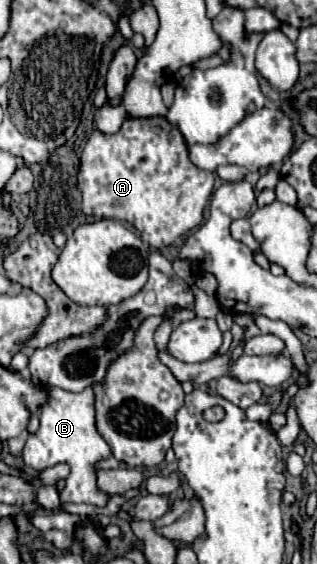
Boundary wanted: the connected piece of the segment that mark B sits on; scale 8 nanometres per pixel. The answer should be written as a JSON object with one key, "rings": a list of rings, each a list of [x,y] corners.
{"rings":[[[49,388],[47,398],[41,404],[41,426],[35,434],[29,434],[23,448],[25,466],[33,470],[45,470],[59,462],[67,462],[71,466],[71,474],[65,488],[61,490],[61,502],[85,502],[105,506],[109,496],[97,486],[95,464],[107,458],[111,458],[111,448],[95,428],[93,390],[85,388],[83,392],[73,394],[61,388]]]}

